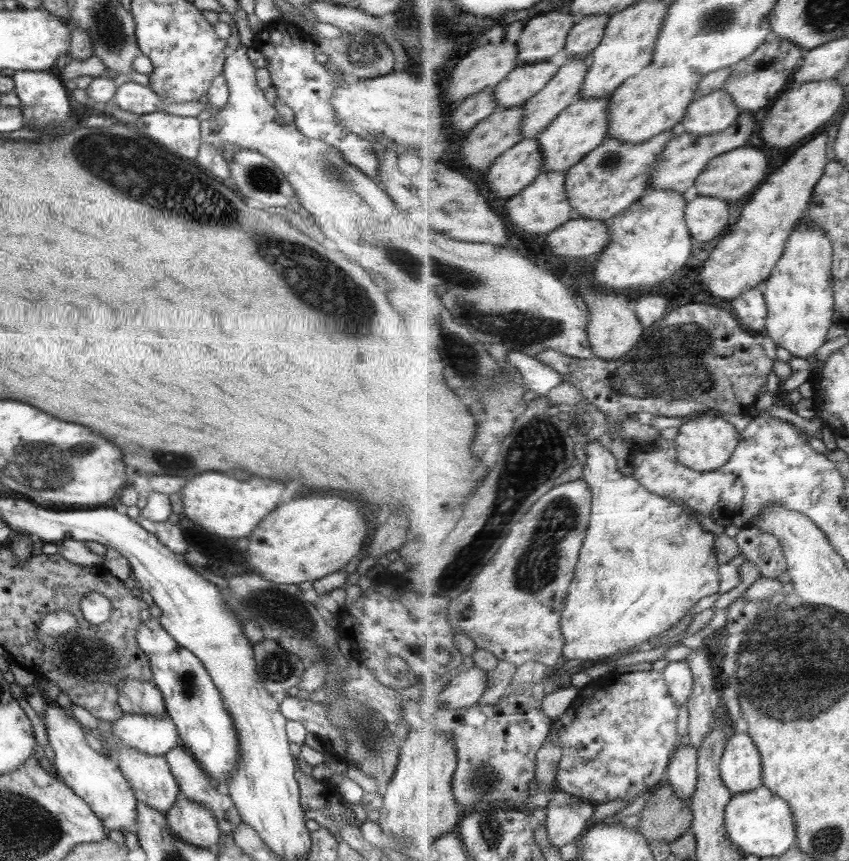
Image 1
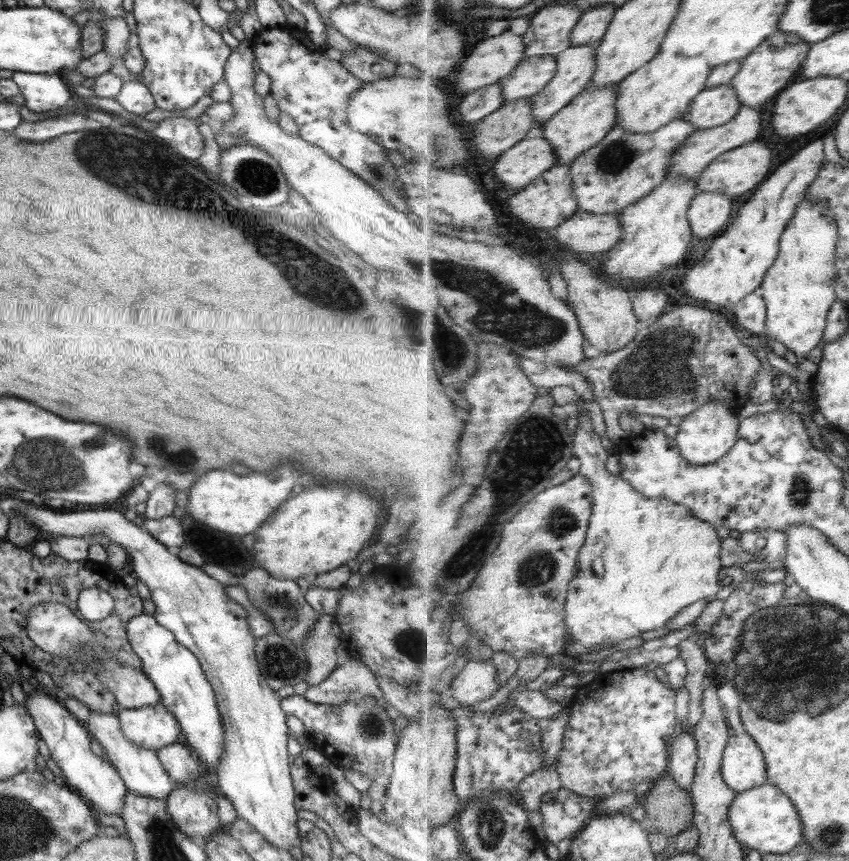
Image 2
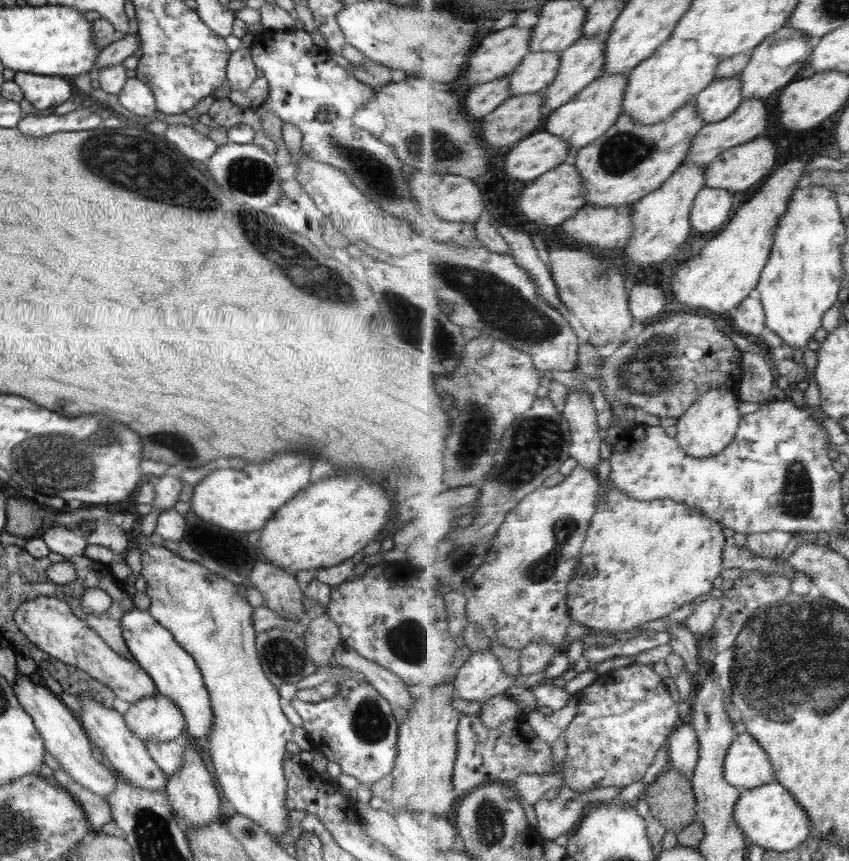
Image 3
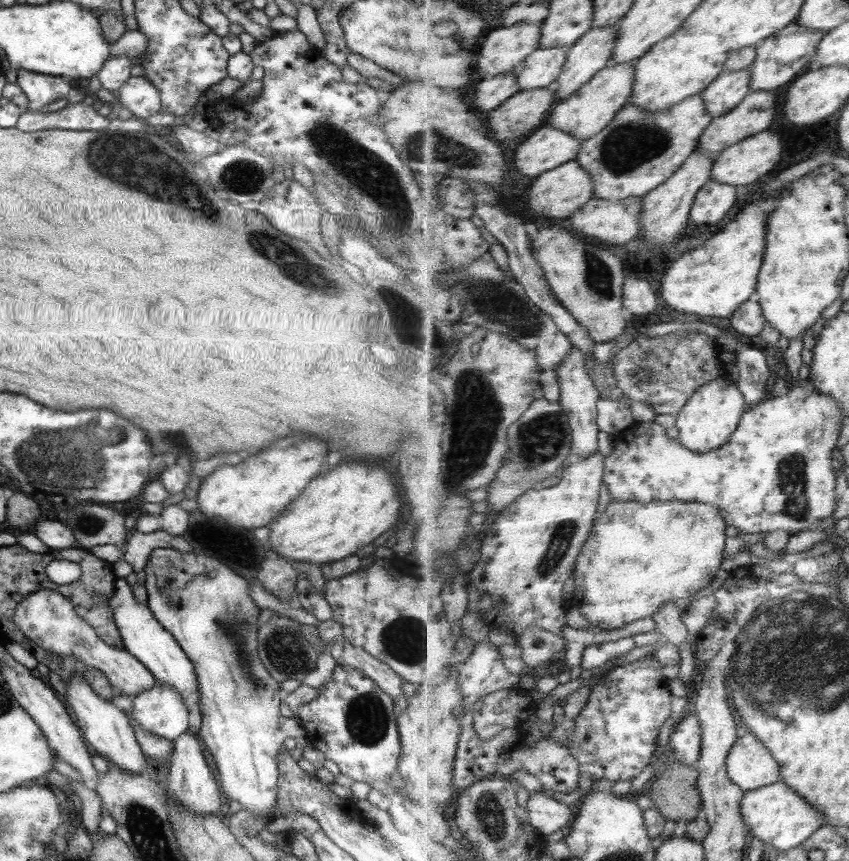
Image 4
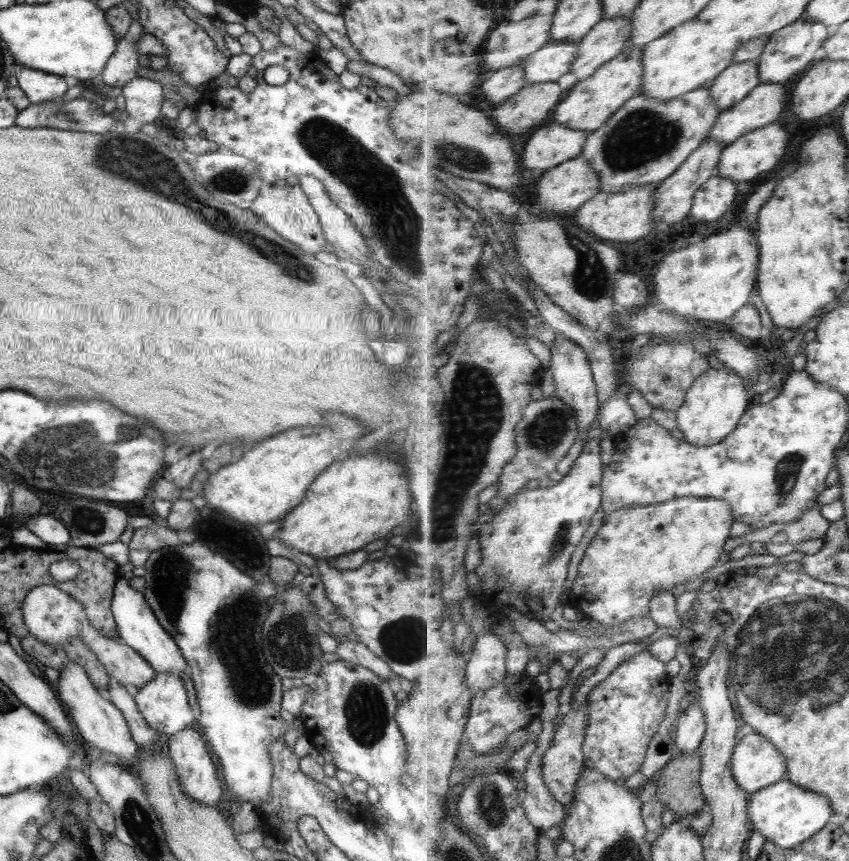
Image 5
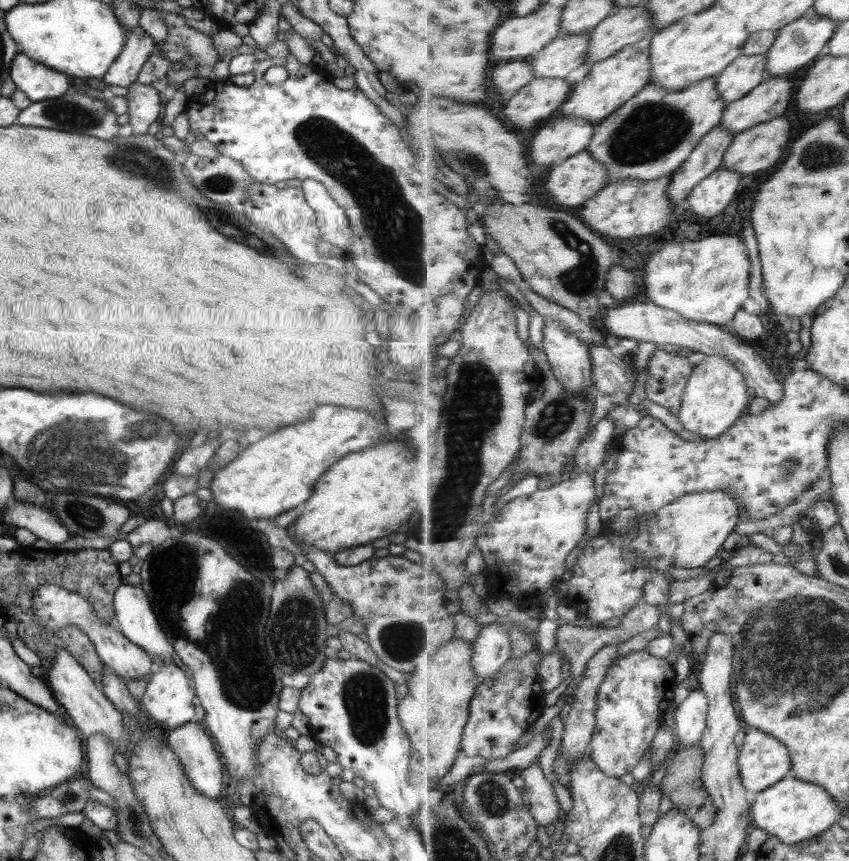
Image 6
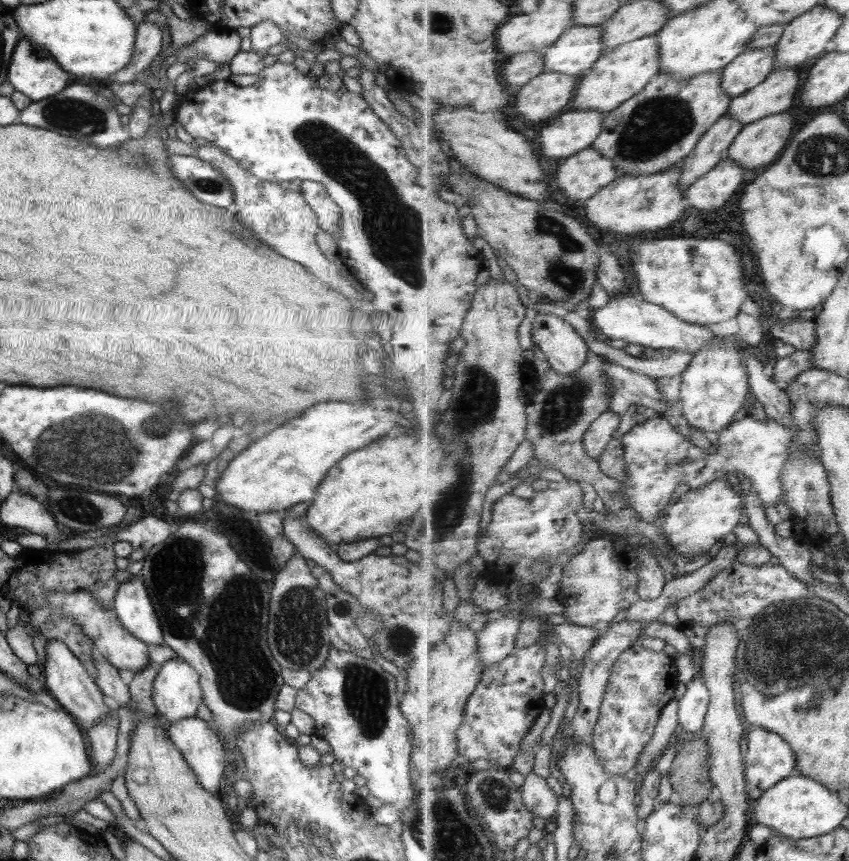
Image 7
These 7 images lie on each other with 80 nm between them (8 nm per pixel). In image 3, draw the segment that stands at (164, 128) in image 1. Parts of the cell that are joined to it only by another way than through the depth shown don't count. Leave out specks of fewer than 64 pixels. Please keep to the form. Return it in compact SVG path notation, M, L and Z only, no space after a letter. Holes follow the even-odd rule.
M182 123L168 125L164 140L172 144L178 152L200 162L206 162L218 147L212 139Z

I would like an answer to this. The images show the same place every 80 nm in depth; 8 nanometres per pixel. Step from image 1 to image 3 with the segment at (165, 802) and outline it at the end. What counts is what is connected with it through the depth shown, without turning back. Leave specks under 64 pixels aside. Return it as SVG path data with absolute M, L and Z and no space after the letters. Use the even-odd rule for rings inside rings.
M86 693L79 697L81 710L77 716L87 734L88 740L94 742L102 750L105 762L117 776L132 786L148 790L164 789L168 784L168 778L148 755L146 744L128 728L124 715L122 716L116 709L100 704Z

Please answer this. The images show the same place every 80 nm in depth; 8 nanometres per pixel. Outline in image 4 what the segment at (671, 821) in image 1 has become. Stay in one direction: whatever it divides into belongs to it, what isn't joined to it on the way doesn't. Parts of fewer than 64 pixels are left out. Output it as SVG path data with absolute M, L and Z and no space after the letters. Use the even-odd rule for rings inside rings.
M675 760L660 772L656 777L656 781L653 782L649 795L652 798L653 805L658 808L665 820L676 823L683 820L690 824L704 814L705 800L698 784L699 780L700 771L697 769L697 766L686 766L686 764L676 762Z

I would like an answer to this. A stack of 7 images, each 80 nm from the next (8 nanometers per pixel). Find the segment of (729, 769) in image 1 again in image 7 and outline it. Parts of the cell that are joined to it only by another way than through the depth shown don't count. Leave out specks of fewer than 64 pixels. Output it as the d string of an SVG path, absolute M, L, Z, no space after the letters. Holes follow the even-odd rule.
M752 725L748 734L749 748L746 754L746 780L749 783L749 794L757 802L768 790L774 789L780 782L797 774L798 760L793 747L781 734L768 730L760 725Z

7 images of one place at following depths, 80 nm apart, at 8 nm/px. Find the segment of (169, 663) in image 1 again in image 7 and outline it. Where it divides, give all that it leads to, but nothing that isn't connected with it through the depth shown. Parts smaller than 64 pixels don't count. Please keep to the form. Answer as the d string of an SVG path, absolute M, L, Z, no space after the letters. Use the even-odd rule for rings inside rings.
M140 576L119 584L114 597L115 614L124 628L136 638L149 644L163 644L163 632L158 614L152 606L146 585Z

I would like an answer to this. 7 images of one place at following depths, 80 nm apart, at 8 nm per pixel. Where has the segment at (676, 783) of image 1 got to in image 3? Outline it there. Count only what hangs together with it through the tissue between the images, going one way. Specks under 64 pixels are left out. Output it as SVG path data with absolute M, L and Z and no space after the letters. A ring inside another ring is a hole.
M683 721L669 741L669 766L682 776L693 778L697 775L701 758L701 744L698 731L692 721Z

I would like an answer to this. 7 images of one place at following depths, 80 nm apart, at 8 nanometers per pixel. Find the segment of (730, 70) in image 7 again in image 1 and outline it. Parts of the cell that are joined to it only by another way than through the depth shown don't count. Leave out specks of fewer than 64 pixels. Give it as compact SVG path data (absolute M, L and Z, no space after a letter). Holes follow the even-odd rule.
M718 90L696 98L681 122L681 128L699 135L721 133L729 129L741 117L741 113L741 106L734 97L726 90Z

